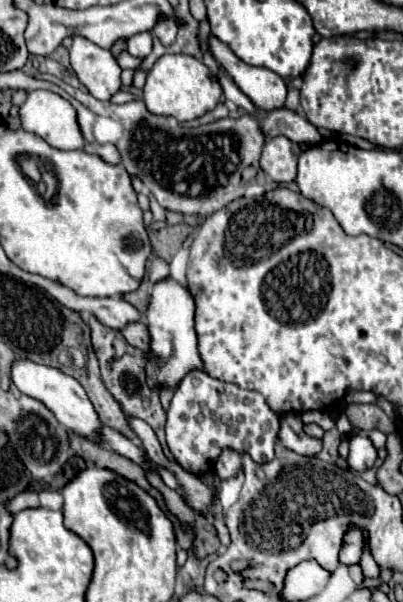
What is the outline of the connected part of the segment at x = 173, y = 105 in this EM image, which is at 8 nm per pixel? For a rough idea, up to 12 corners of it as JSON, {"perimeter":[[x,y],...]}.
{"perimeter":[[162,55],[146,75],[152,115],[192,121],[222,87],[190,55]]}

